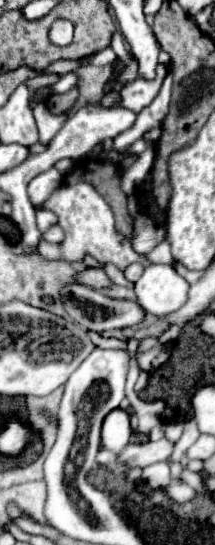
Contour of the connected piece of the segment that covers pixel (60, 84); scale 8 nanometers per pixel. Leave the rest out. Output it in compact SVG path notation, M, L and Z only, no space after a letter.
M71 72L60 76L59 80L49 87L50 94L62 94L72 89L77 81L77 76Z

